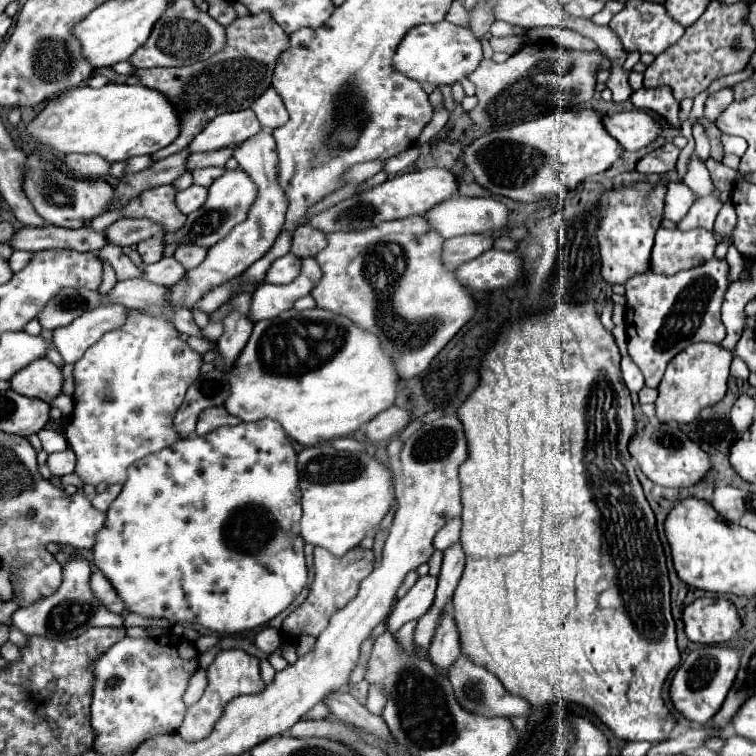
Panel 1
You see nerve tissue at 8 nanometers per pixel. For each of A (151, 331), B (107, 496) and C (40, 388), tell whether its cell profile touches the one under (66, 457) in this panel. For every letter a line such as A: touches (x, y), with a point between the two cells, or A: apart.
A: touches (75, 456)
B: apart
C: apart

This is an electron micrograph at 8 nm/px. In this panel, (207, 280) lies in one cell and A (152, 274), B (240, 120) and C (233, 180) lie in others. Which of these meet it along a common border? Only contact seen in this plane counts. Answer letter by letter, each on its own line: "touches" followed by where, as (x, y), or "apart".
A: touches (181, 280)
B: touches (249, 137)
C: touches (247, 211)

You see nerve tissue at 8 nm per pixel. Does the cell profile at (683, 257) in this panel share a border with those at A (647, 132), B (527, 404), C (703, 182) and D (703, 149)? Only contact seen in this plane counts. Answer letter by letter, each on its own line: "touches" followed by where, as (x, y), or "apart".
A: apart
B: apart
C: apart
D: apart

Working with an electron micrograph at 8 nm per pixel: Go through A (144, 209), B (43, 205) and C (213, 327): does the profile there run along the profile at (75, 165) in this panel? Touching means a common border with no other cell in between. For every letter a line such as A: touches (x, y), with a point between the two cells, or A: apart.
A: apart
B: touches (84, 177)
C: apart

